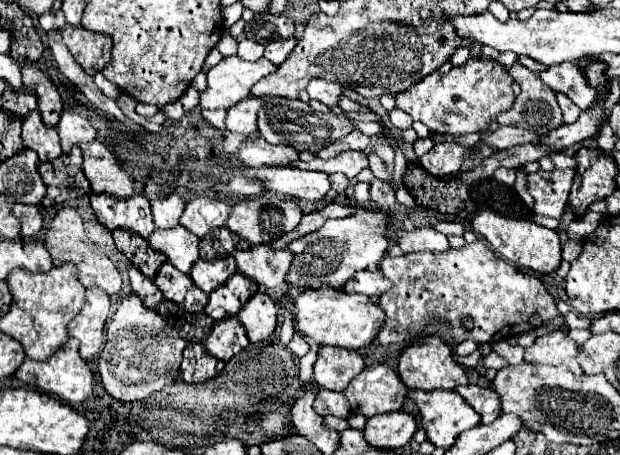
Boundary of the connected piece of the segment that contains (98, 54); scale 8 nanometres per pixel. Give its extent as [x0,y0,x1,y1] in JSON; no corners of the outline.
[62,25,112,75]

